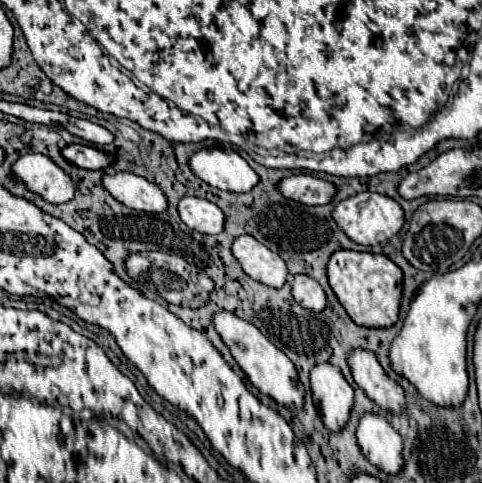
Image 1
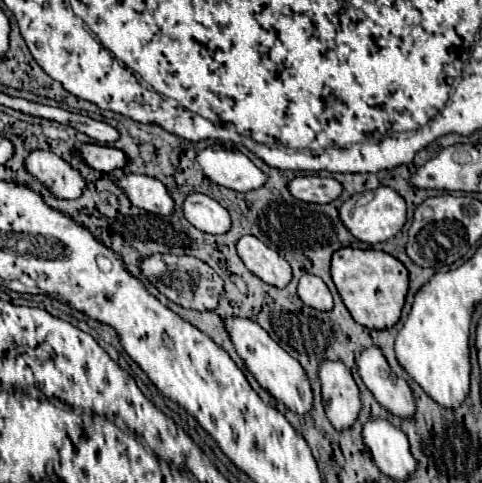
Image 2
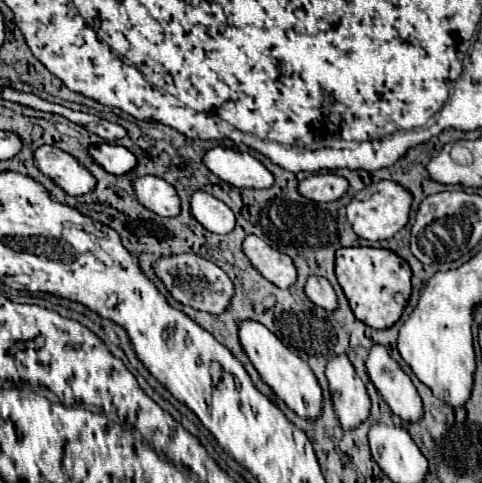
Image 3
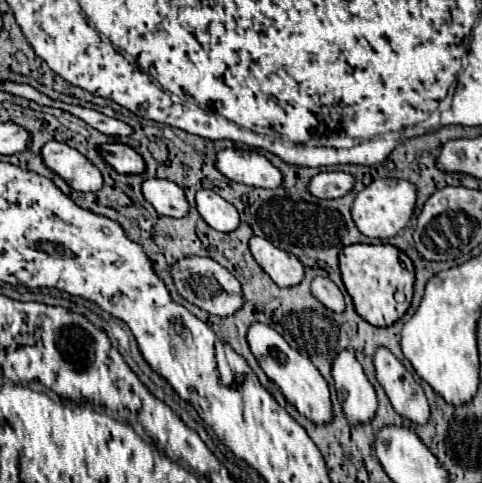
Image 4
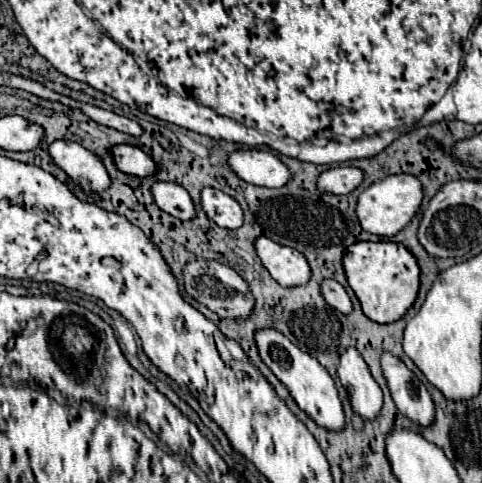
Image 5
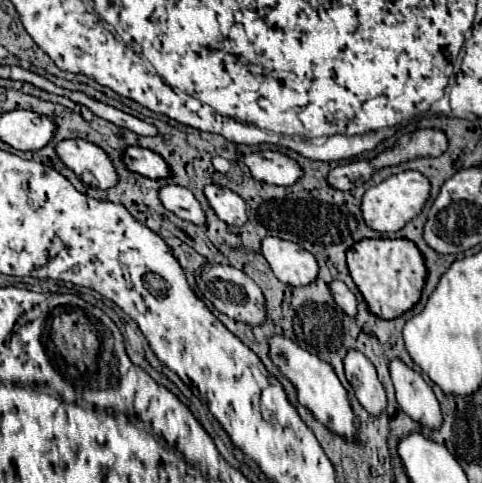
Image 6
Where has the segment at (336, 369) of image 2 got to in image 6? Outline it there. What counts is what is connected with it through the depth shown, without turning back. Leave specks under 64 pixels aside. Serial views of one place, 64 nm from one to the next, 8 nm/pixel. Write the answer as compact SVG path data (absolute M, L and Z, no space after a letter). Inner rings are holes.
M348 350L344 358L346 380L356 378L356 398L370 416L378 416L386 408L386 392L376 376L372 362L358 350Z

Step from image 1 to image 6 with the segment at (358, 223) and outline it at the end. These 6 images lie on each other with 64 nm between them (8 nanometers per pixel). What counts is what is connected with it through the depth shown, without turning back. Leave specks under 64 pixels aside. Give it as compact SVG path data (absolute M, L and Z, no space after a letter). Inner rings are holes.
M406 170L400 174L388 176L380 184L370 186L364 192L364 198L362 198L364 222L368 224L368 228L376 232L398 232L400 228L406 226L408 220L412 220L424 208L424 202L428 196L430 196L430 184L420 172Z

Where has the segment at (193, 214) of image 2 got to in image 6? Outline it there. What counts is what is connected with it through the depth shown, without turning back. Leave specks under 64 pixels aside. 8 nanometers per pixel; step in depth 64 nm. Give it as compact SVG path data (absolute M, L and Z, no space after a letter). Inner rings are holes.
M206 186L204 188L206 200L210 204L210 208L216 212L216 216L230 224L230 226L242 226L246 222L246 202L232 190L228 188L220 188L220 186Z

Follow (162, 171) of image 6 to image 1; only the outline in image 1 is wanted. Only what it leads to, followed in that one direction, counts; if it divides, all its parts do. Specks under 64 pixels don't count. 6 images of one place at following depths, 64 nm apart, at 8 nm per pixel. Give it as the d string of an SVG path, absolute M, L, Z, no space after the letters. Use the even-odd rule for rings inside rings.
M70 144L70 146L62 148L60 154L70 164L74 164L78 168L86 168L86 170L104 170L114 160L110 154L104 154L104 152L96 150L96 148L82 146L82 144Z

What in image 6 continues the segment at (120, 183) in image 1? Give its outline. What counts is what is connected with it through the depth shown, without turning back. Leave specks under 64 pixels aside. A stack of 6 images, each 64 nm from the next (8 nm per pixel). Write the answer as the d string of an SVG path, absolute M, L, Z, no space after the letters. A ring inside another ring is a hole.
M166 184L164 188L160 188L160 202L164 204L164 208L168 208L172 214L180 216L182 220L188 220L192 224L204 224L204 212L198 204L198 200L194 198L194 194L184 188L184 186L176 186L176 184Z

